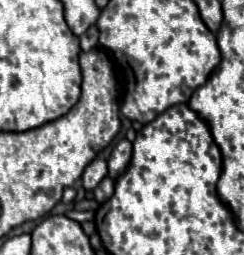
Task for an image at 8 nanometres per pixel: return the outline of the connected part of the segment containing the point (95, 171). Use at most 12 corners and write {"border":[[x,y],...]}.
{"border":[[96,157],[84,169],[82,185],[92,191],[106,175],[106,159]]}

